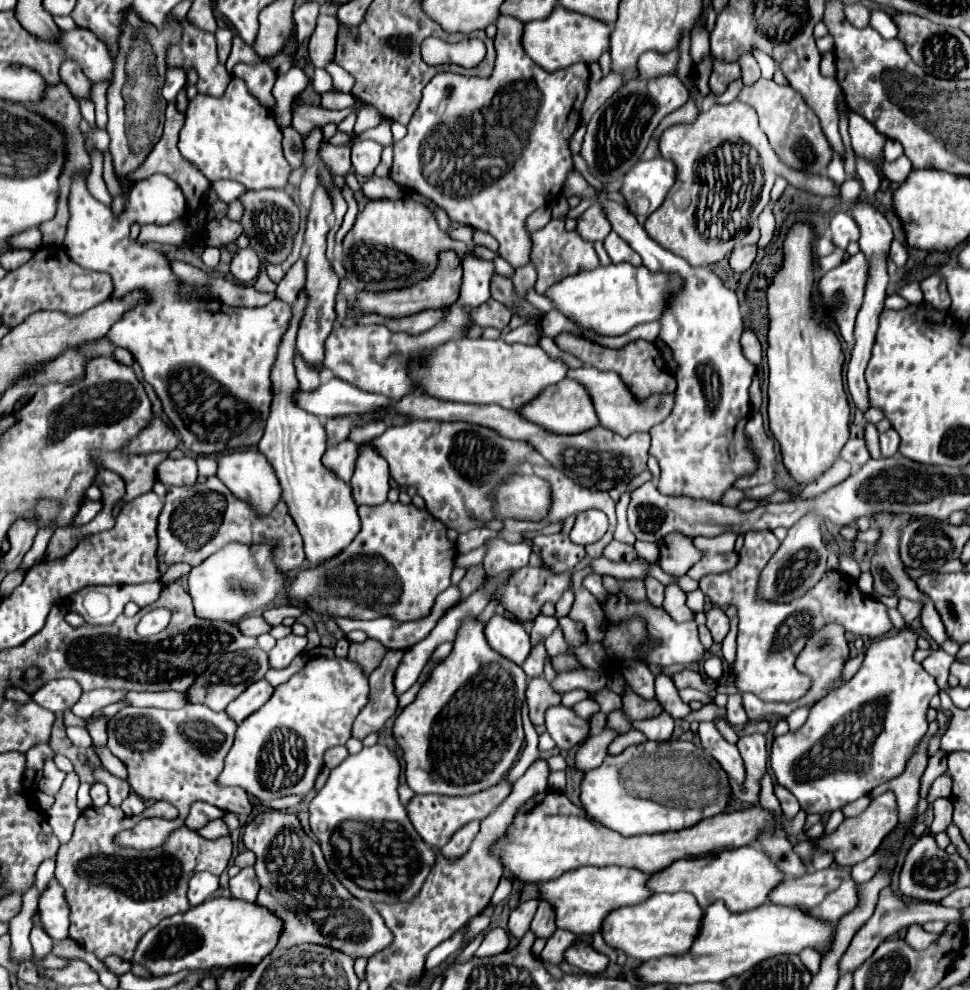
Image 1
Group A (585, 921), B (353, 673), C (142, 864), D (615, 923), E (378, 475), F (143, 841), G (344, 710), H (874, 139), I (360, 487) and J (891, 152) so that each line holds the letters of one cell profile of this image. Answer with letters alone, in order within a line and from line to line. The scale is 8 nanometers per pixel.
A
B G
C
D
E I
F
H
J

